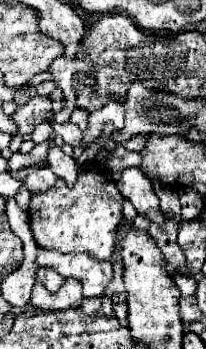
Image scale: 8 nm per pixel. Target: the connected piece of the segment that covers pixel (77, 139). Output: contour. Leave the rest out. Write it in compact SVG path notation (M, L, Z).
M73 122L53 124L53 134L55 134L55 136L61 136L63 142L67 142L67 144L71 144L71 146L79 146L79 144L81 144L81 138L83 138L83 132L81 132L79 126L75 126Z

